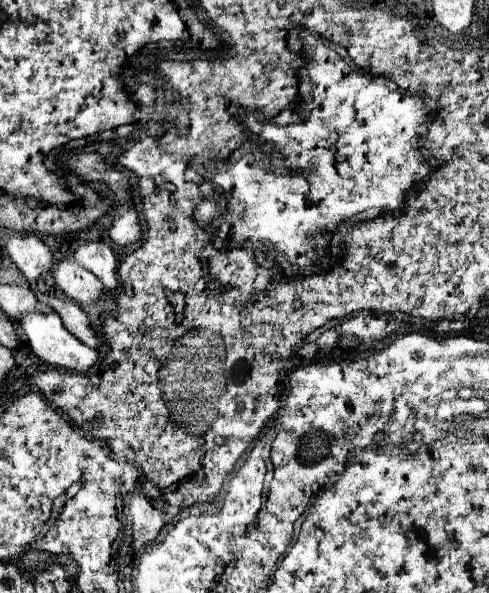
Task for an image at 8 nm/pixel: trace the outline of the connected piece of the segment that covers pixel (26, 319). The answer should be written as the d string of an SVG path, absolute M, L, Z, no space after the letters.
M26 312L18 320L20 328L24 330L30 348L38 358L44 362L56 366L56 368L70 368L78 372L86 372L98 358L98 352L86 344L82 344L78 338L74 338L62 324L60 316L56 312Z

